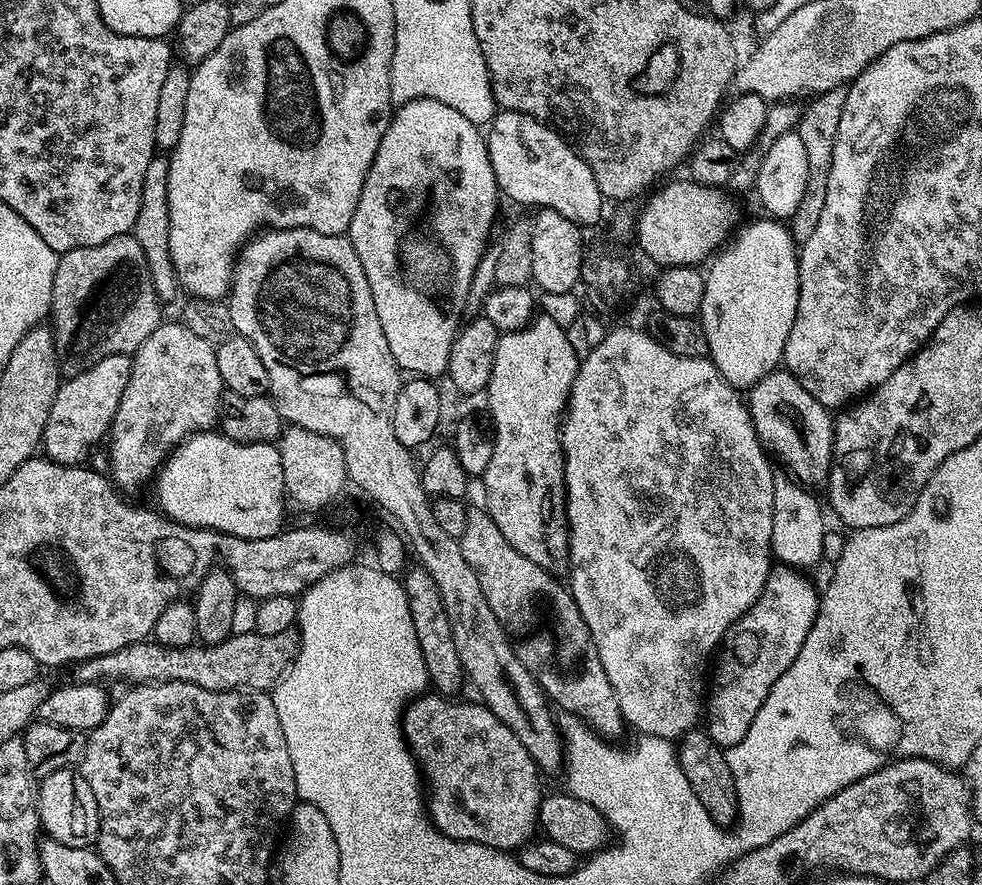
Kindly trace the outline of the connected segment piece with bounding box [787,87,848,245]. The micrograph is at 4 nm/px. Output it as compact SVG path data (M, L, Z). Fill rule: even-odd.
M843 87L813 95L794 129L802 138L802 147L806 150L806 191L802 193L802 202L798 202L798 210L794 210L794 214L787 221L788 231L792 233L797 245L804 244L806 238L810 238L822 215L822 206L826 202L826 186L830 182L830 162L834 162L838 121L842 119L842 106L846 106L847 93L847 87Z

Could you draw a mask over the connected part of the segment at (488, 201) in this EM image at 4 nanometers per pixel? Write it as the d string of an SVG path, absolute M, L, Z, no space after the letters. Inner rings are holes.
M434 98L407 100L393 111L386 134L382 134L378 154L374 154L374 162L366 174L366 182L362 182L362 198L358 198L358 210L354 210L354 218L350 218L346 235L354 246L354 251L358 253L362 270L366 270L366 282L370 282L370 294L374 294L374 310L378 310L378 322L382 322L382 334L386 334L390 354L394 354L394 362L405 373L415 374L420 378L443 377L447 373L450 346L462 320L458 314L460 308L462 312L468 299L474 270L482 258L484 249L489 247L488 235L496 224L496 207L499 206L500 200L502 201L502 193L494 178L494 166L490 166L485 133L477 125L472 124L470 118L458 114L454 106L446 106L446 102L438 102Z

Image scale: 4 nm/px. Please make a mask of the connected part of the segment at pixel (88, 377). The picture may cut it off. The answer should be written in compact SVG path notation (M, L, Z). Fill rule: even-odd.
M114 354L61 383L58 398L54 398L54 406L50 406L50 418L44 427L42 452L47 459L74 465L87 461L84 459L91 454L92 447L109 435L118 402L126 391L126 382L130 382L131 369L131 355Z

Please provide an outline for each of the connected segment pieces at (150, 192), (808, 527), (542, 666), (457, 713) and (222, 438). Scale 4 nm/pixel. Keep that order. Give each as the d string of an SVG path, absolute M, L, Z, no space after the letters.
M153 156L150 166L146 166L146 175L142 182L142 206L138 206L138 218L134 222L131 235L135 236L138 246L142 246L142 254L146 254L146 266L150 270L150 278L154 282L154 294L158 294L161 305L168 306L182 296L180 279L174 270L174 258L170 258L170 166L168 156Z
M782 474L776 476L774 482L774 526L772 527L772 554L781 565L797 570L809 570L820 560L824 552L824 512L820 504L815 500L813 493L797 482L791 475Z
M483 507L468 508L466 514L466 530L462 530L462 534L458 537L460 545L462 546L462 554L466 558L466 562L470 562L470 567L474 569L474 574L478 578L478 582L482 585L482 594L486 594L486 602L490 606L490 610L494 610L494 618L498 618L498 622L502 626L502 630L508 635L509 640L512 641L518 658L532 671L536 681L540 683L543 688L545 696L557 709L558 707L563 713L576 716L578 719L584 721L588 727L595 730L599 736L605 738L616 738L612 736L620 736L626 731L623 716L620 715L620 707L618 706L618 698L614 694L614 686L610 686L610 678L606 678L606 670L602 670L602 658L598 658L598 650L592 641L590 630L586 626L586 622L582 618L582 614L578 610L578 606L574 602L571 591L563 583L560 584L555 580L553 573L549 569L538 566L535 560L526 558L518 550L514 550L514 546L510 542L506 542L506 534L502 534L502 530L498 530L498 522L494 518L490 518L490 514Z
M428 695L415 697L402 712L404 739L412 749L426 781L428 819L432 821L436 831L449 841L473 840L474 843L492 848L488 850L495 850L500 854L505 854L511 848L523 848L537 835L542 799L542 773L530 758L526 746L522 746L518 734L514 734L514 730L502 723L484 703L463 704L460 698Z
M216 430L198 432L177 444L155 477L159 511L191 528L212 528L238 538L275 536L276 503L285 499L277 445L243 444Z

